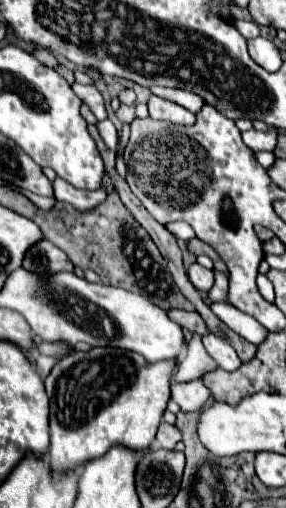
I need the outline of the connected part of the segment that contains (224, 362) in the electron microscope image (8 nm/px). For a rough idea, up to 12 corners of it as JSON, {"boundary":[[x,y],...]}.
{"boundary":[[205,334],[203,346],[219,368],[235,372],[237,352],[219,336]]}

